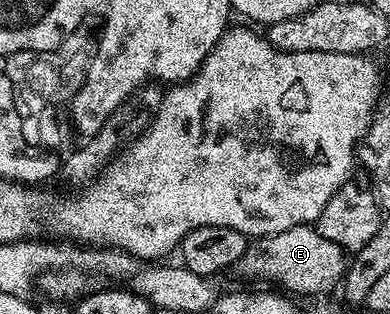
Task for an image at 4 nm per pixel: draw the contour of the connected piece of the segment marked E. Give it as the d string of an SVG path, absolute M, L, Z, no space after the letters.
M298 225L250 242L233 269L241 277L273 279L282 290L294 296L321 295L340 284L346 261L346 252L339 244L325 239L314 226Z

